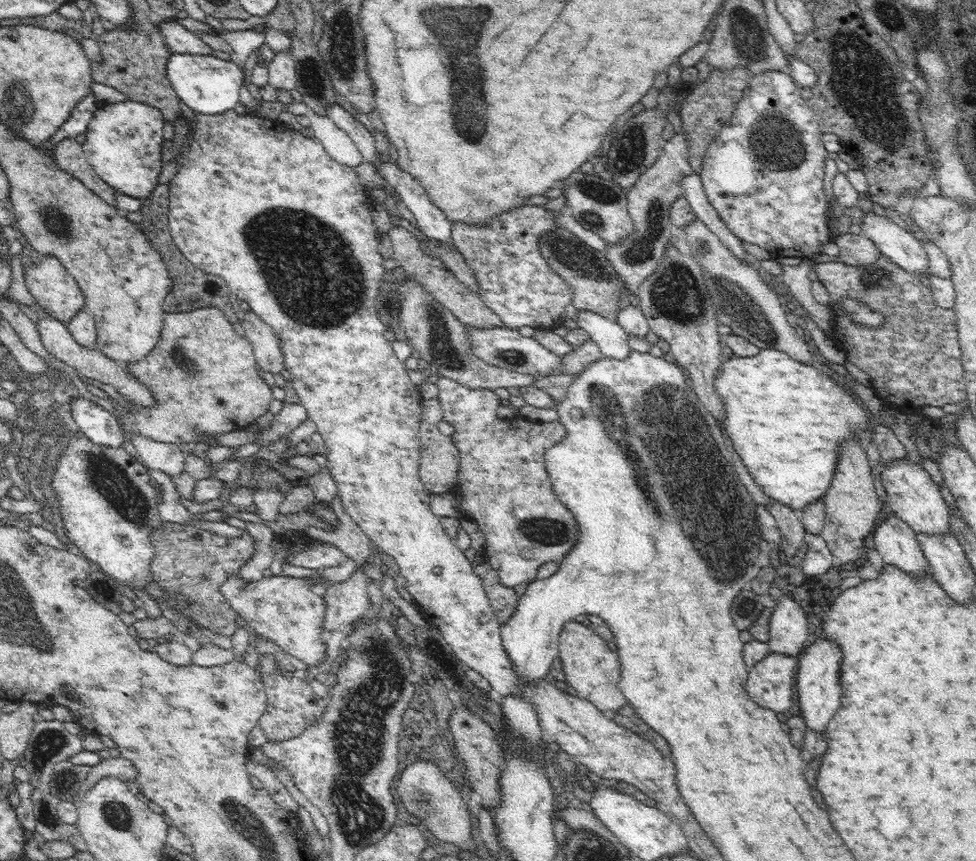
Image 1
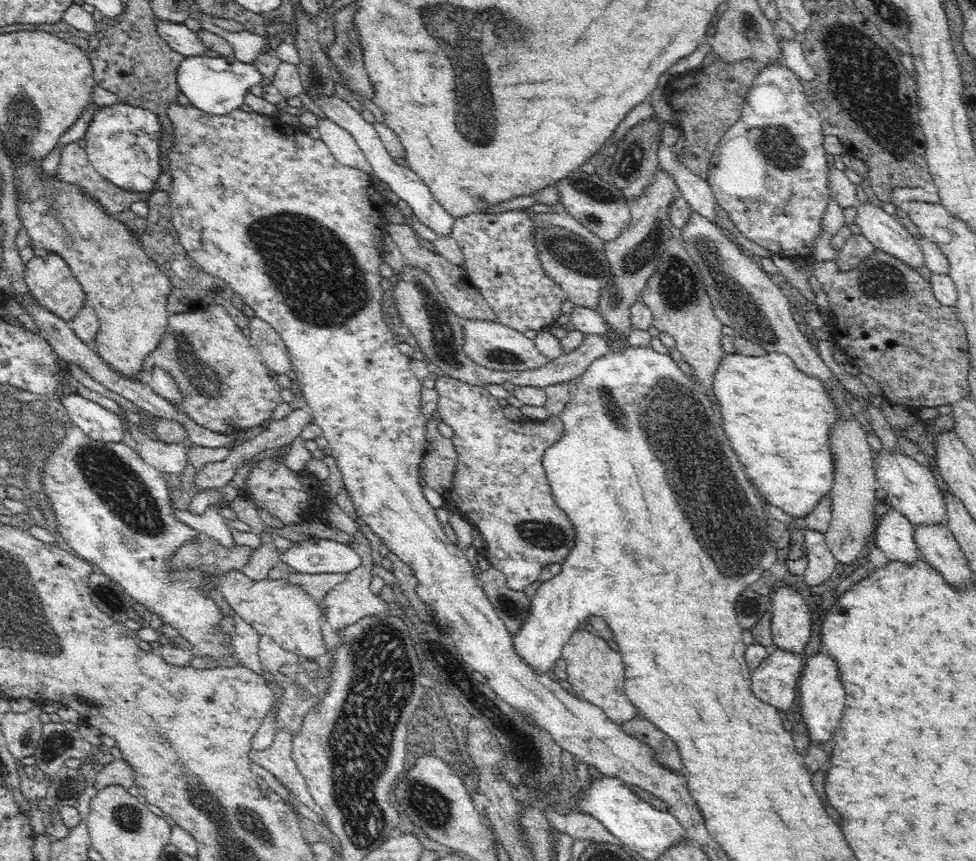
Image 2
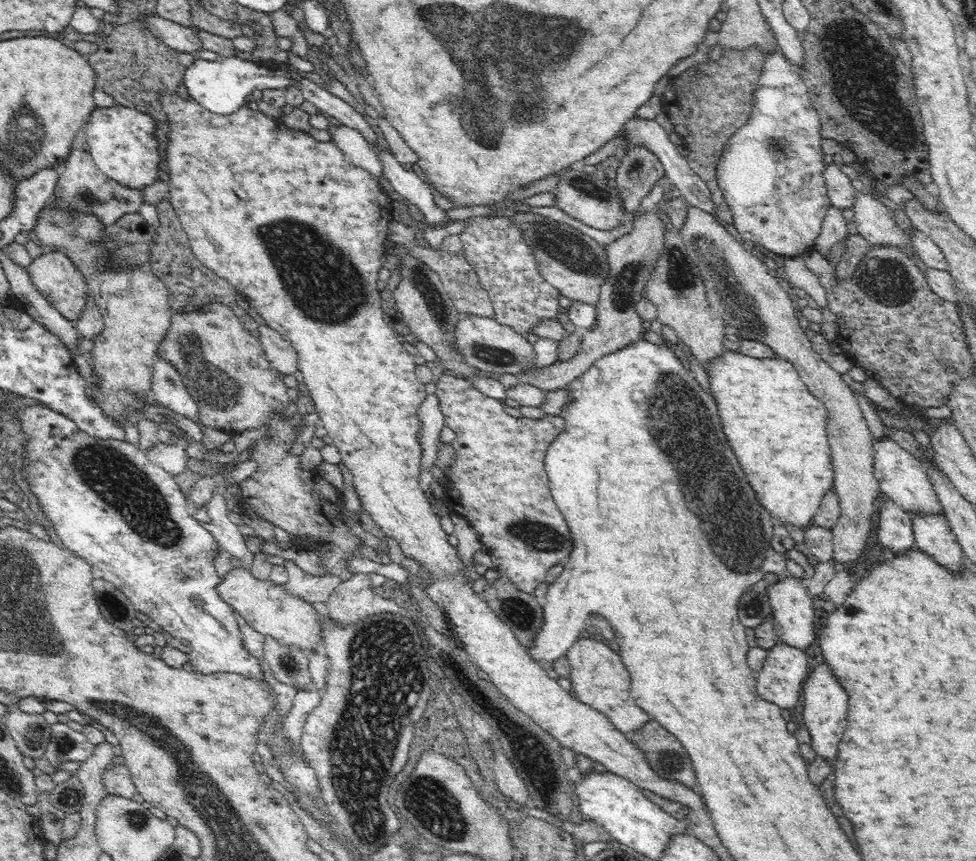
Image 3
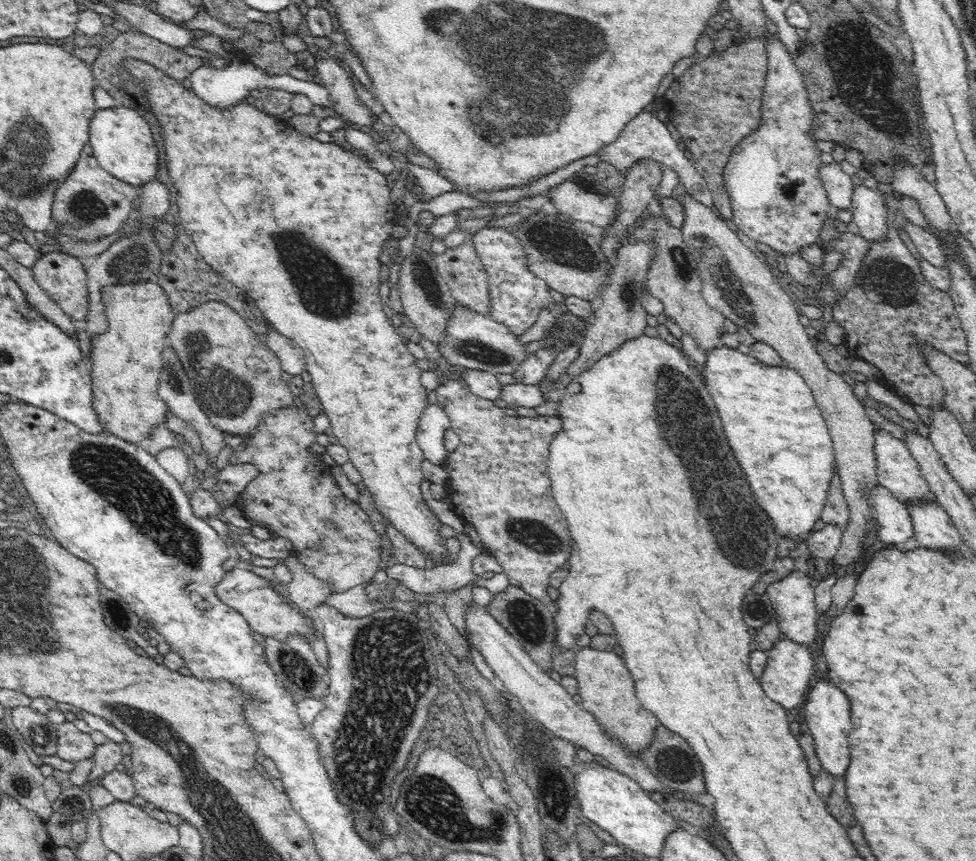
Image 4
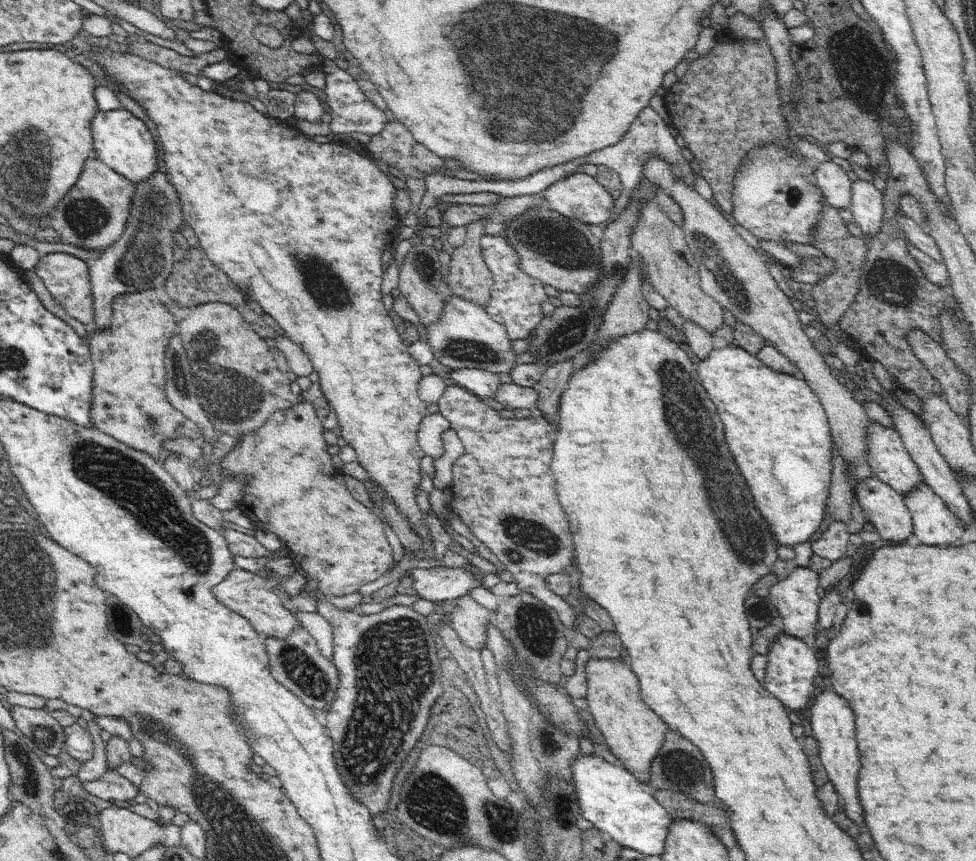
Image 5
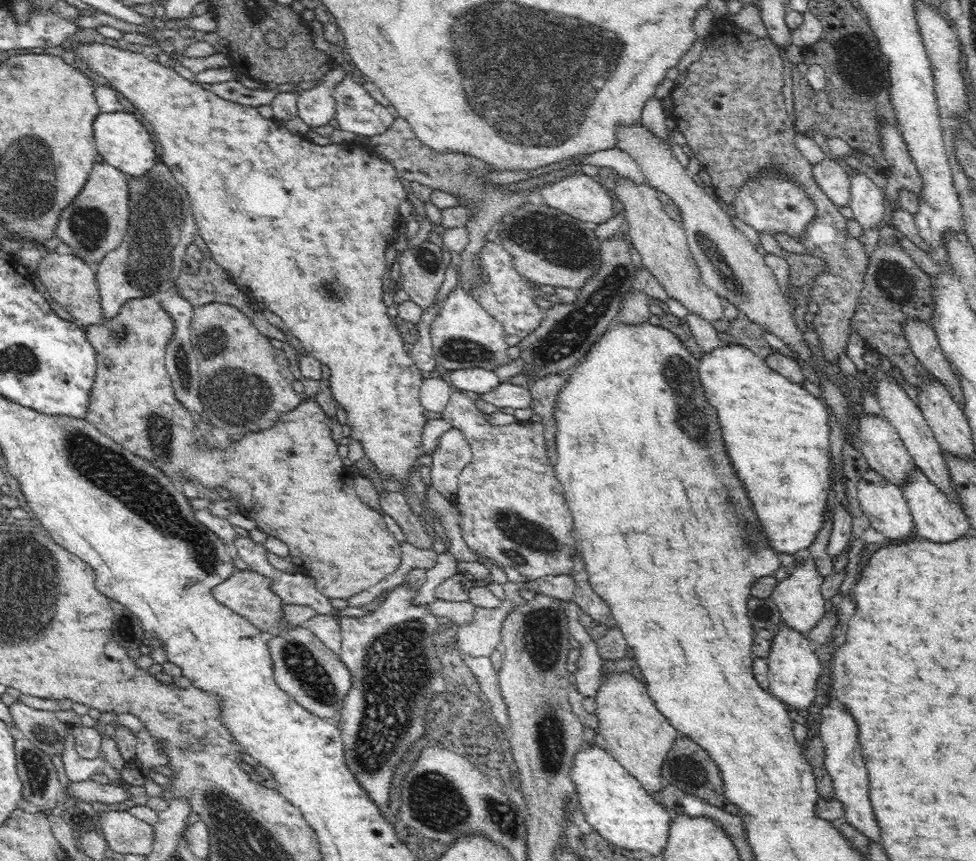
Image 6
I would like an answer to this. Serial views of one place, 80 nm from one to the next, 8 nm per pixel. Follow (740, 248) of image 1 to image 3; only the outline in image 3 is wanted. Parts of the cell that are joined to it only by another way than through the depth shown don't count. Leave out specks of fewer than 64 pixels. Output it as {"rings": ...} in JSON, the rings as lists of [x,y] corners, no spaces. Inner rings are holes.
{"rings":[[[634,116],[634,118],[626,121],[620,136],[626,141],[625,146],[620,147],[620,150],[616,152],[620,157],[621,153],[626,154],[628,149],[633,149],[634,147],[646,147],[648,151],[658,157],[670,183],[676,185],[676,188],[681,192],[681,196],[688,204],[696,206],[697,208],[704,210],[704,212],[710,213],[710,215],[715,215],[714,202],[710,196],[710,187],[701,179],[699,174],[696,174],[692,170],[692,167],[687,161],[687,157],[680,154],[677,146],[670,141],[669,134],[664,131],[664,128],[656,121],[656,119],[646,119]]]}

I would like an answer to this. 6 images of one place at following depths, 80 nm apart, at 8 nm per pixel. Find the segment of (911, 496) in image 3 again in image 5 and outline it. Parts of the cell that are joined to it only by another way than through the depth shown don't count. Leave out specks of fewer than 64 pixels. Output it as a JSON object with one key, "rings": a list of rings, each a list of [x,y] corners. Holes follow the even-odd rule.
{"rings":[[[871,421],[868,428],[868,457],[869,465],[873,467],[874,473],[879,481],[885,482],[896,492],[906,494],[912,488],[916,488],[923,481],[914,459],[908,454],[903,445],[901,437],[895,428],[883,426]]]}

